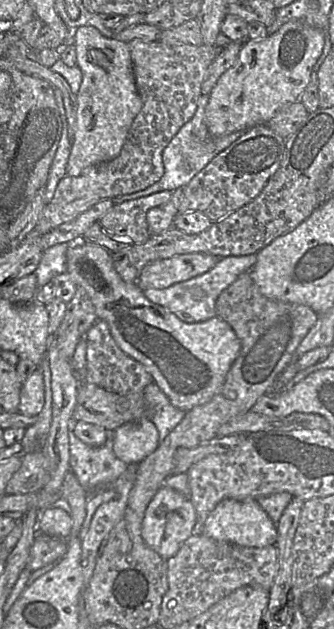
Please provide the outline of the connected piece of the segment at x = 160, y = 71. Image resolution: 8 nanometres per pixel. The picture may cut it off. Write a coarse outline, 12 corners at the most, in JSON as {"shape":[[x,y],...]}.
{"shape":[[128,43],[142,109],[116,158],[59,181],[40,234],[164,174],[215,45]]}

